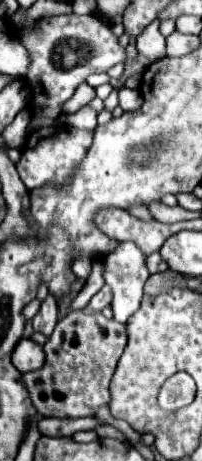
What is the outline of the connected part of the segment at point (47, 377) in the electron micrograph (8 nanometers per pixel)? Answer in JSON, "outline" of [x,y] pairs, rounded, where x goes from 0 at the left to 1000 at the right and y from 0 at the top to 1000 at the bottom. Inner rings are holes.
{"outline":[[[371,675],[342,688],[302,692],[223,744],[223,792],[193,805],[153,805],[114,813],[114,831],[153,857],[163,883],[203,905],[470,905],[480,887],[510,879],[550,874],[550,852],[540,852],[540,831],[559,818],[559,805],[579,796],[589,774],[609,770],[629,753],[629,709],[579,696],[520,692],[500,679],[490,683],[411,683],[411,675]]]}

